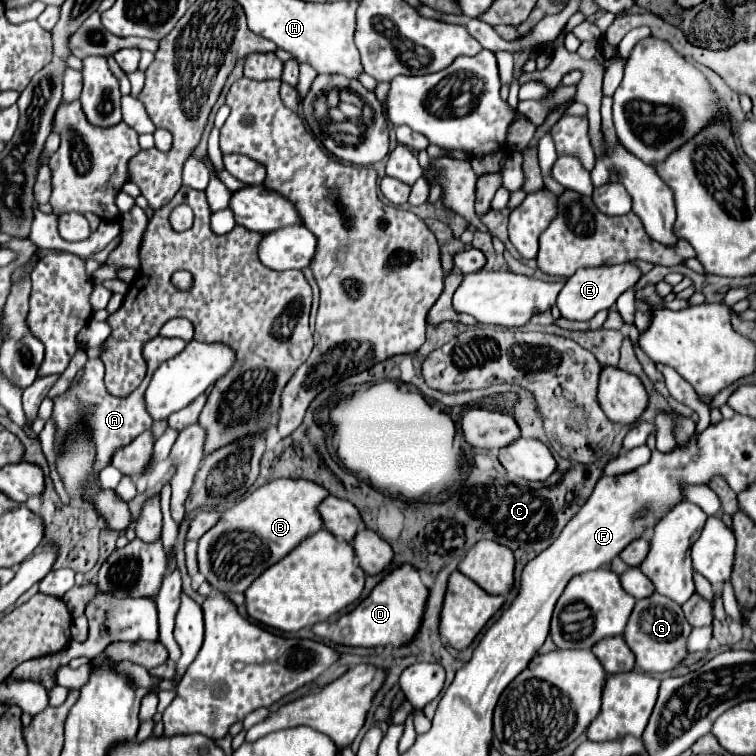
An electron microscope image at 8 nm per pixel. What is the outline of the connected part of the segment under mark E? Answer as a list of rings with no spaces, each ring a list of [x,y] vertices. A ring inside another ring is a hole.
[[[620,263],[612,267],[592,267],[592,269],[578,269],[562,287],[556,307],[560,309],[562,317],[574,319],[574,321],[590,321],[598,311],[610,309],[620,293],[624,293],[628,287],[632,287],[640,279],[640,271],[630,263]]]

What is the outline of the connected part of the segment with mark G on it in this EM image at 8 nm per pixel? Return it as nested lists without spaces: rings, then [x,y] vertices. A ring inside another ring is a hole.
[[[654,593],[646,599],[636,601],[636,607],[624,631],[624,639],[636,655],[636,665],[644,673],[652,675],[652,673],[666,673],[676,669],[690,655],[686,647],[690,631],[692,631],[692,625],[688,623],[688,619],[684,619],[682,607],[668,597]]]

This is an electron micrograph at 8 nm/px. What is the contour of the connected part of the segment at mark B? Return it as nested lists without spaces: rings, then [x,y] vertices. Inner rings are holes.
[[[274,479],[274,481],[268,481],[266,485],[258,487],[252,495],[248,495],[234,507],[226,509],[222,513],[220,521],[208,533],[202,535],[202,539],[198,541],[200,573],[206,577],[206,581],[216,591],[244,593],[252,585],[252,581],[258,579],[260,573],[264,573],[268,567],[272,567],[274,563],[284,559],[294,547],[298,547],[304,539],[308,539],[310,535],[318,533],[324,527],[324,521],[320,519],[320,513],[318,513],[318,505],[328,495],[330,495],[328,489],[320,487],[318,483],[306,481],[306,479]]]

